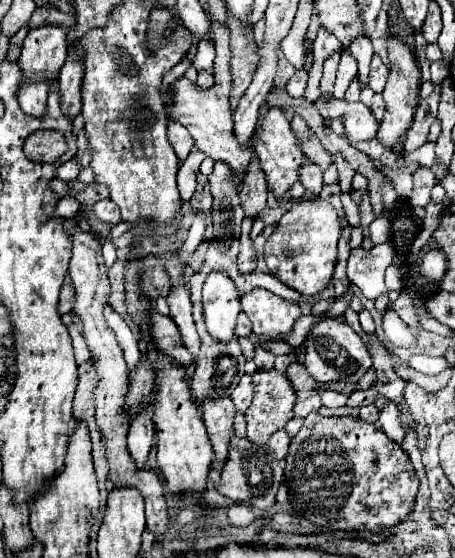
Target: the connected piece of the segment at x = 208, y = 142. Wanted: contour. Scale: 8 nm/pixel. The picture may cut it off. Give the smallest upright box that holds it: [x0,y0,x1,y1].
[171,22,253,178]

